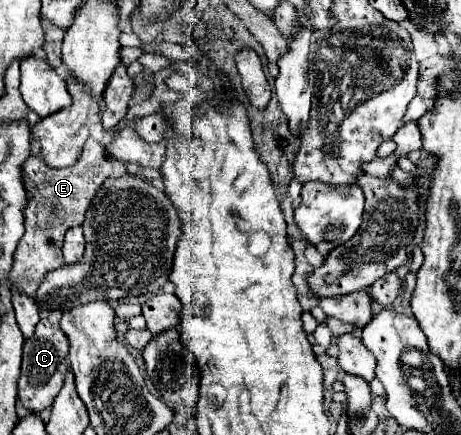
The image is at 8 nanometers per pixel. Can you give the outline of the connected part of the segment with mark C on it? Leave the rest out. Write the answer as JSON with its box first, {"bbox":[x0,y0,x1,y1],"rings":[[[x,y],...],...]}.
{"bbox":[19,318,69,414],"rings":[[[45,318],[35,326],[35,334],[29,340],[25,340],[23,366],[19,378],[19,400],[27,410],[39,414],[45,408],[49,408],[51,402],[55,400],[57,392],[63,386],[63,374],[67,372],[67,362],[65,362],[67,350],[69,350],[69,342],[61,332],[61,328],[51,326],[49,320]]]}

